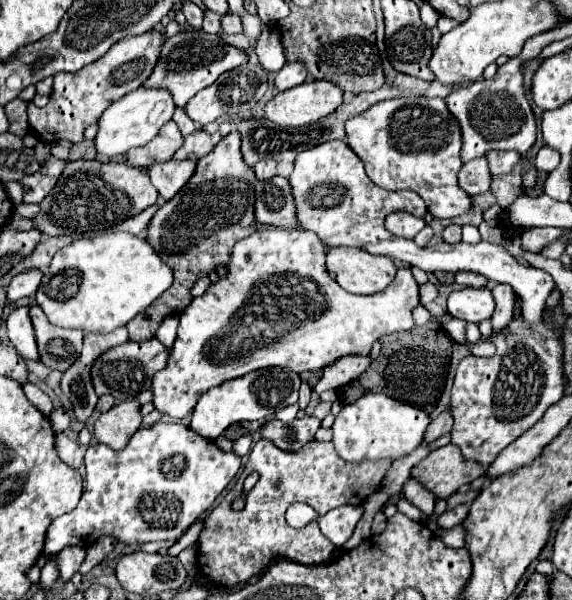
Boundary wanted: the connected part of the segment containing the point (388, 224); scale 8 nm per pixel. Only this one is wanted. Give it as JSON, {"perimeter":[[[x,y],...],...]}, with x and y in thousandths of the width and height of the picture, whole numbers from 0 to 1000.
{"perimeter":[[[684,353],[673,363],[673,380],[701,397],[726,397],[726,390],[743,377],[740,363],[726,363],[722,357],[712,353]]]}

